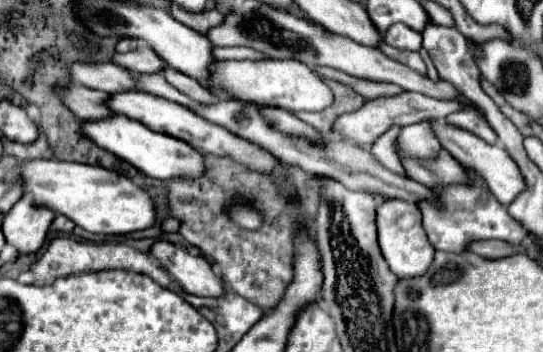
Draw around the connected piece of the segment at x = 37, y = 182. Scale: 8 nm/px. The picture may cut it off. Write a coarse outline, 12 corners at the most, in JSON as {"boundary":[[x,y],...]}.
{"boundary":[[22,161],[38,207],[90,233],[156,221],[150,193],[118,171]]}

